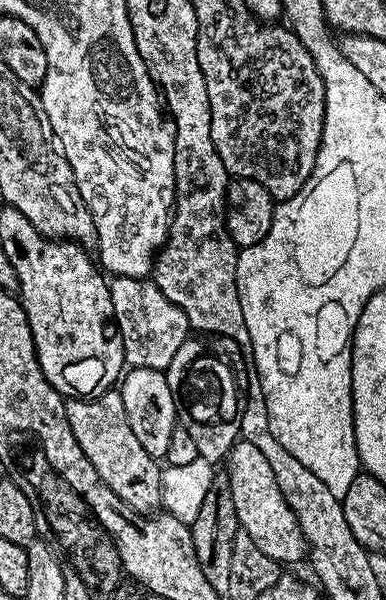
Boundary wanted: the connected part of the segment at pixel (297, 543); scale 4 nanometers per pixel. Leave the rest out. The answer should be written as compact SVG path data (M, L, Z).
M237 441L227 454L225 474L229 477L229 489L233 489L233 509L237 509L239 526L253 537L261 552L268 554L280 565L295 563L302 555L304 558L309 551L307 541L293 509L289 509L277 485L277 477L273 477L273 468L265 458L265 453L261 453L257 445Z

